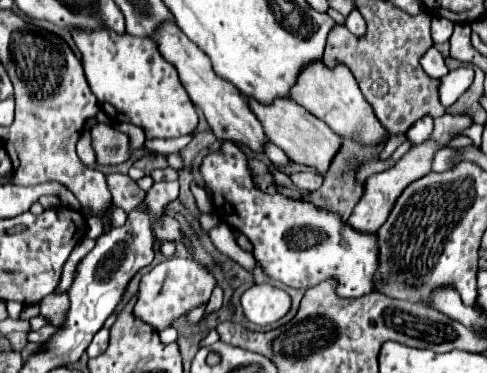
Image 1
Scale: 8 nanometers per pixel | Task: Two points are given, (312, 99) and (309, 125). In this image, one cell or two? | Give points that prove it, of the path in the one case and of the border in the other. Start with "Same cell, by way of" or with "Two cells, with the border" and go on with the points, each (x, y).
Two cells, with the border (288, 97), (303, 106), (307, 112), (316, 116), (319, 120), (323, 120), (333, 132), (336, 132), (341, 137)

